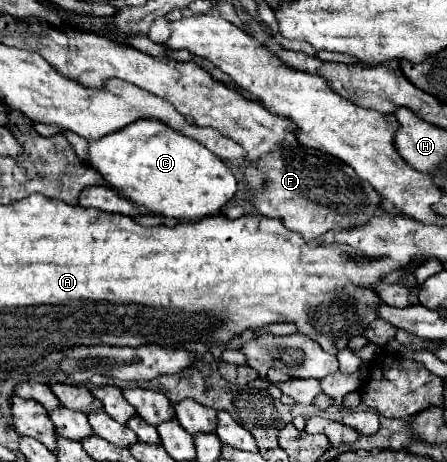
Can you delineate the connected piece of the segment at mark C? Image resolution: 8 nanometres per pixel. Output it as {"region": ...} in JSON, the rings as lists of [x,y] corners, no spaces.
{"region":[[[159,120],[133,122],[119,132],[89,142],[89,156],[91,166],[113,190],[165,218],[195,222],[221,210],[237,192],[237,178],[229,166],[199,142],[177,134]]]}

